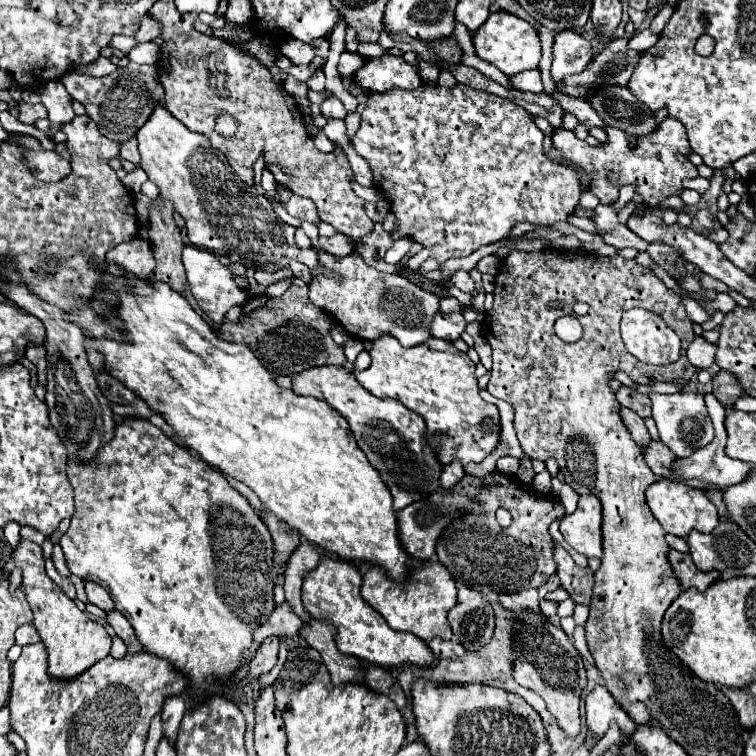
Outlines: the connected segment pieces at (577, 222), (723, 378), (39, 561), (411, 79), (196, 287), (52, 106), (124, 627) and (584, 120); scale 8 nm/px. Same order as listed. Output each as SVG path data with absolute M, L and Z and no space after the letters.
M572 214L572 216L568 218L568 222L570 222L572 226L576 226L576 228L582 228L582 230L586 230L586 232L598 234L598 226L596 226L596 224L594 224L594 220L590 220L590 218L578 218L576 214Z
M720 370L714 376L712 384L714 384L712 394L718 398L718 402L726 410L732 410L734 408L734 402L744 394L742 388L740 388L740 384L738 384L738 380L734 380L734 376L730 376L730 372L724 372L724 370Z
M20 540L18 548L14 550L14 564L22 570L22 588L26 594L26 600L34 612L34 626L42 638L42 642L48 648L48 672L56 680L70 680L78 676L78 672L84 672L94 662L106 658L110 654L112 638L106 632L102 624L96 624L90 620L76 604L70 600L46 574L44 570L44 556L42 546Z
M392 54L370 58L368 64L354 74L354 80L372 92L386 92L390 88L412 90L422 84L416 68Z
M186 246L184 252L182 252L182 260L184 260L184 266L186 266L190 292L194 294L194 298L196 298L198 306L202 308L202 312L216 326L220 326L224 322L224 316L232 306L244 306L246 304L248 294L234 284L232 272L224 264L220 264L218 258L210 250L202 250L202 248L196 248L196 246Z
M48 80L42 88L40 88L40 96L42 96L42 104L48 110L48 120L54 124L66 124L68 120L72 120L74 108L72 108L72 96L68 94L68 90L64 88L62 80Z
M110 610L106 612L106 620L108 624L116 630L116 636L120 636L124 640L124 644L128 646L128 652L142 652L144 648L140 646L140 642L136 640L134 628L130 626L130 622L118 612L118 610Z
M554 92L552 94L552 98L560 104L560 108L564 110L564 112L570 112L570 114L574 114L578 120L580 120L580 124L584 124L584 126L600 126L600 128L604 128L604 122L600 120L600 116L594 112L594 108L586 102L586 100L582 100L582 98L570 98L570 96L564 96L562 92Z

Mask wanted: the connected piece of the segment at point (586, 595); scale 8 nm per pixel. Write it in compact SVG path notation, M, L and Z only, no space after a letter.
M554 542L554 560L558 564L556 576L560 578L562 588L578 604L590 606L592 588L594 588L594 572L590 568L578 568L572 556L558 542Z

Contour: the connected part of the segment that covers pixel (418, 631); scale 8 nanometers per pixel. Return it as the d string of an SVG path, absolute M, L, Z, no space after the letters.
M426 562L422 568L416 568L410 574L410 580L404 584L388 580L380 568L370 568L362 578L362 596L384 616L384 620L394 630L412 632L424 642L430 642L436 636L442 640L452 638L446 614L456 604L458 588L450 572L440 562Z

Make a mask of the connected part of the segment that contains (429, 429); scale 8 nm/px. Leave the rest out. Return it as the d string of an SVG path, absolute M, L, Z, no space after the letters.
M382 336L374 340L370 356L370 368L354 372L356 380L374 396L394 398L422 416L426 422L426 440L432 450L436 450L440 464L450 464L454 460L464 466L480 464L496 450L502 430L500 410L480 398L478 380L474 376L476 364L466 352L456 350L450 342L438 338L414 348L404 348L392 336Z

